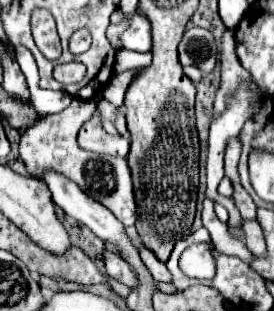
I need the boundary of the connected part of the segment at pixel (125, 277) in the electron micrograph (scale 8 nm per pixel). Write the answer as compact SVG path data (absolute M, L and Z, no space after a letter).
M106 252L104 262L106 262L106 274L110 278L116 278L116 280L120 280L122 284L126 284L130 288L138 286L138 276L136 276L134 268L126 260L122 260L120 256L116 256L112 252Z

